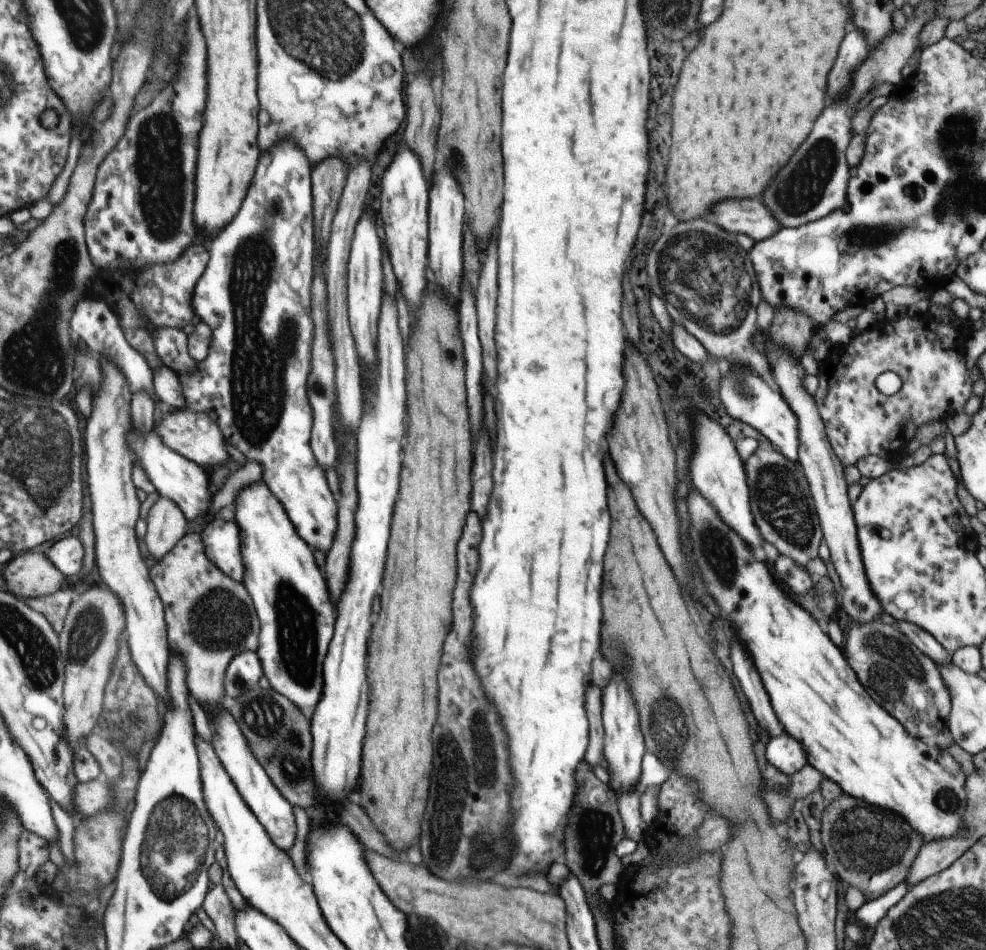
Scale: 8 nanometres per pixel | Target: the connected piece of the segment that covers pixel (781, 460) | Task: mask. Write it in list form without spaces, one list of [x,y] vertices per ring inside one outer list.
[[[759,442],[756,451],[743,462],[747,483],[750,489],[749,499],[754,522],[761,536],[776,546],[780,555],[786,555],[806,567],[806,564],[818,556],[818,547],[823,539],[823,530],[812,498],[809,484],[805,483],[806,475],[798,460],[788,460],[773,444]]]

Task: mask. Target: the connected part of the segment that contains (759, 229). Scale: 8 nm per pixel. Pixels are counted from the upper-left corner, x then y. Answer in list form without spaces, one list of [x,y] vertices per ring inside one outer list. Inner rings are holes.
[[[724,200],[710,210],[708,220],[729,233],[746,234],[754,242],[782,228],[760,200]]]

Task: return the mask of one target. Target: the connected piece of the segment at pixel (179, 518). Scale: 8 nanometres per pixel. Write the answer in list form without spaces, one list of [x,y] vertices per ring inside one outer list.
[[[158,498],[148,512],[146,548],[152,556],[162,558],[186,534],[186,528],[188,522],[182,510],[170,498]]]

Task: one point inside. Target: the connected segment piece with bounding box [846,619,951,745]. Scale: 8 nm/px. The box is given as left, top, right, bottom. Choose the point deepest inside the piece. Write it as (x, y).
(901, 678)

